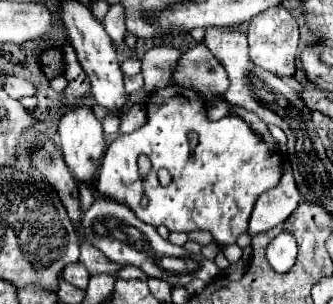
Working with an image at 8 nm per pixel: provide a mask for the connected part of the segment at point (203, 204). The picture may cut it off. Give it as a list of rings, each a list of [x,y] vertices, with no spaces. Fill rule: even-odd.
[[[167,86],[153,94],[145,108],[147,122],[139,130],[123,134],[107,146],[97,176],[99,196],[127,204],[139,220],[155,228],[165,226],[169,232],[207,230],[219,246],[235,244],[235,240],[247,232],[249,216],[259,194],[279,184],[279,152],[269,150],[263,138],[247,128],[245,120],[235,114],[217,122],[209,120],[205,98],[195,90]],[[189,132],[197,132],[197,148],[189,146]],[[141,154],[147,154],[151,160],[147,176],[139,174],[137,158]],[[159,168],[169,168],[173,176],[173,182],[165,188],[157,180]],[[143,196],[149,200],[147,208],[141,208]]]

